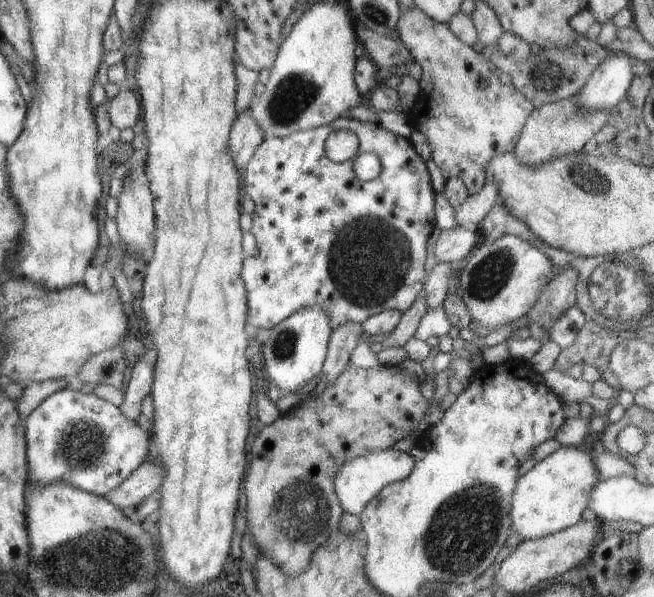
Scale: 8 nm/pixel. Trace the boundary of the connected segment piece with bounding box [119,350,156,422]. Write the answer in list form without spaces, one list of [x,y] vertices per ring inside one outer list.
[[[148,350],[146,356],[143,356],[136,363],[130,382],[126,386],[126,392],[123,392],[124,402],[122,402],[122,406],[119,406],[119,408],[126,418],[130,418],[134,422],[140,422],[141,402],[152,390],[150,384],[152,384],[154,362],[156,362],[156,352]]]

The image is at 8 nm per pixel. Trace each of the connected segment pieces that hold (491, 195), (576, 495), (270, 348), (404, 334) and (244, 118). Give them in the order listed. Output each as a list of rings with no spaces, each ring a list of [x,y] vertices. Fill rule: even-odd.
[[[487,172],[486,184],[482,186],[482,190],[474,196],[470,195],[464,204],[456,208],[456,222],[466,230],[479,231],[482,220],[498,201],[500,201],[498,186],[494,184],[494,178],[490,176],[490,172]]]
[[[560,447],[520,476],[512,492],[512,531],[524,540],[542,538],[574,526],[590,504],[590,492],[600,482],[600,472],[594,466],[593,453],[578,447]]]
[[[302,308],[276,324],[264,338],[262,346],[263,365],[267,385],[274,384],[283,392],[298,392],[314,376],[320,376],[328,352],[328,342],[332,336],[327,313],[320,308]]]
[[[422,290],[416,297],[414,304],[412,304],[406,312],[401,313],[401,319],[400,322],[398,322],[398,326],[392,330],[392,333],[384,342],[381,342],[384,349],[392,348],[392,346],[404,347],[406,342],[416,334],[418,325],[427,310],[426,294],[424,294],[424,290]]]
[[[246,108],[234,122],[234,126],[230,130],[230,138],[228,138],[228,148],[230,148],[230,156],[234,160],[234,166],[246,168],[250,158],[254,156],[256,148],[263,140],[264,132],[252,118],[250,108]]]

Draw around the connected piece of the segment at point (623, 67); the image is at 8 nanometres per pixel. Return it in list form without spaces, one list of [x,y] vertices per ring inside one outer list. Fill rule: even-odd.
[[[623,51],[610,53],[592,71],[588,82],[579,89],[576,102],[586,110],[615,110],[630,90],[636,76],[632,70],[634,59]]]

